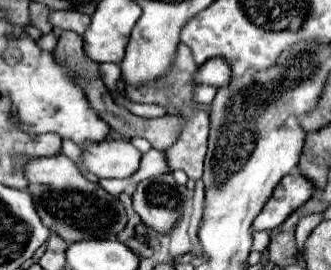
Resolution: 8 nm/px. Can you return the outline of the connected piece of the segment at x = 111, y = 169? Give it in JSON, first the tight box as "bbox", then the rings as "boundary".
{"bbox":[83,140,141,178],"boundary":[[[103,140],[83,150],[85,168],[97,178],[129,178],[139,170],[141,156],[129,140]]]}

